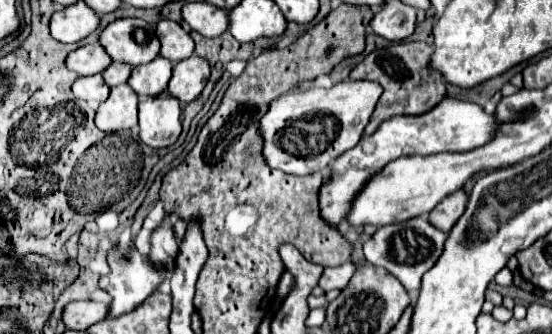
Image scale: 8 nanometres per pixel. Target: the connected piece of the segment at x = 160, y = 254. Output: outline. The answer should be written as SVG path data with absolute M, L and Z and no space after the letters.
M166 215L162 223L150 235L150 257L152 261L160 261L164 265L172 265L172 257L176 257L178 239L174 235L170 217Z

